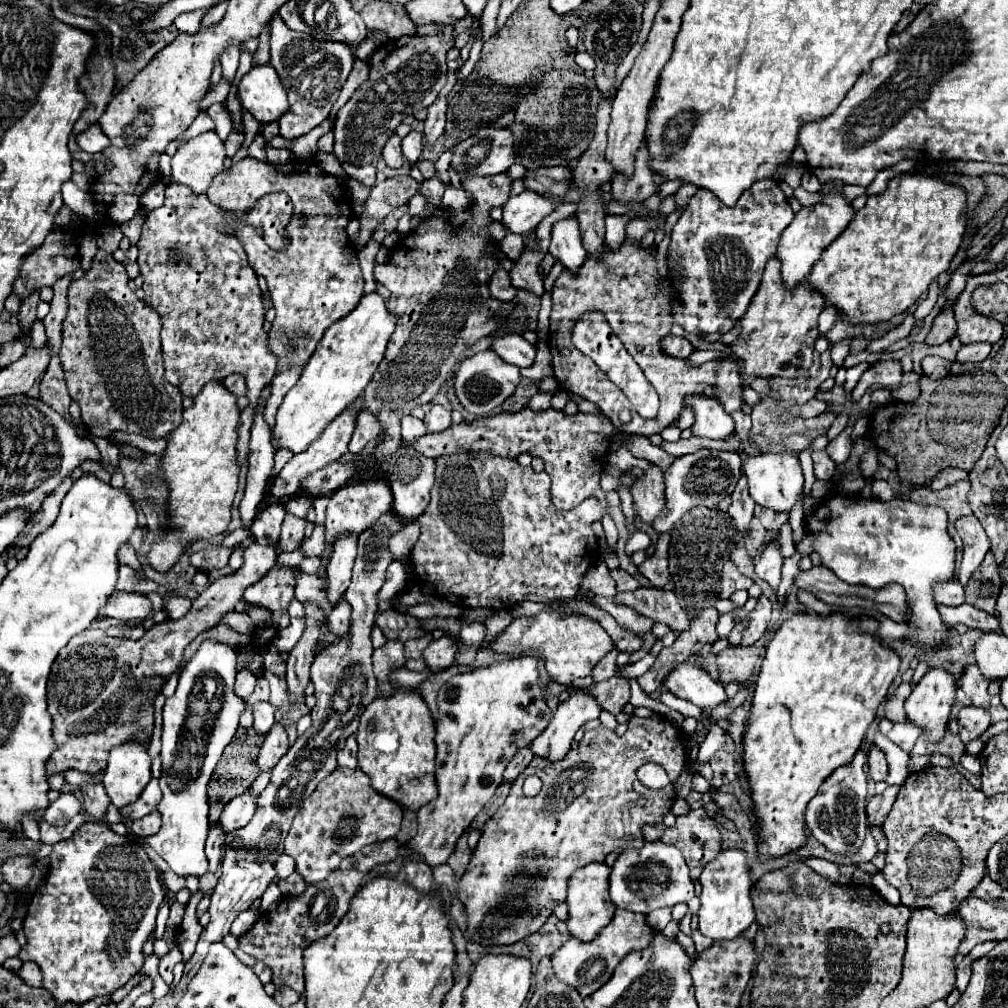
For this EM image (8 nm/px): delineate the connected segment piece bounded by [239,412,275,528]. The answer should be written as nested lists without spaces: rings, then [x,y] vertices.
[[[263,414],[255,416],[255,424],[251,428],[251,442],[249,442],[249,472],[247,472],[247,486],[243,500],[239,504],[239,514],[243,520],[243,528],[249,528],[261,500],[265,498],[267,482],[273,470],[273,456],[275,448],[271,444],[271,430],[265,426]]]

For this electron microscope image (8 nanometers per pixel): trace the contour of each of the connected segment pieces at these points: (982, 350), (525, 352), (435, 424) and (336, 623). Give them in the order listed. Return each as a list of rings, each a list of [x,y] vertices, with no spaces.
[[[975,342],[967,344],[957,352],[957,362],[981,362],[989,356],[991,344],[989,342]]]
[[[505,334],[493,342],[493,350],[509,364],[527,368],[535,362],[535,346],[529,344],[521,334]]]
[[[433,404],[429,408],[429,412],[425,414],[423,422],[429,432],[441,432],[447,426],[451,426],[451,412],[447,408],[443,408],[441,404]]]
[[[345,596],[335,604],[335,608],[333,608],[333,612],[329,614],[327,622],[329,622],[329,628],[331,628],[335,634],[339,634],[339,636],[343,636],[343,634],[349,630],[351,604],[345,600]]]

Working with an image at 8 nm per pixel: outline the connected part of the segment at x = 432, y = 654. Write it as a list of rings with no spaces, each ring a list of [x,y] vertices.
[[[443,634],[439,640],[433,640],[425,648],[423,654],[425,654],[425,662],[427,662],[427,666],[431,670],[443,670],[443,668],[447,668],[447,666],[453,664],[457,650],[459,650],[457,642],[451,636]]]

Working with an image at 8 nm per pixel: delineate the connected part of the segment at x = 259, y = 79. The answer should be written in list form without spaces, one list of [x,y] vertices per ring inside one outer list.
[[[269,64],[253,66],[239,80],[237,88],[243,108],[249,110],[261,124],[279,120],[279,116],[289,110],[283,84]]]

